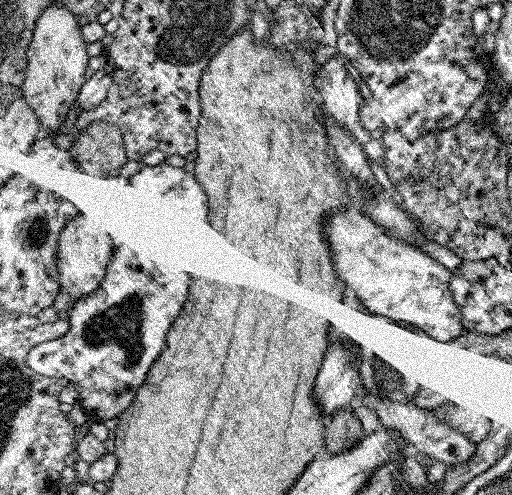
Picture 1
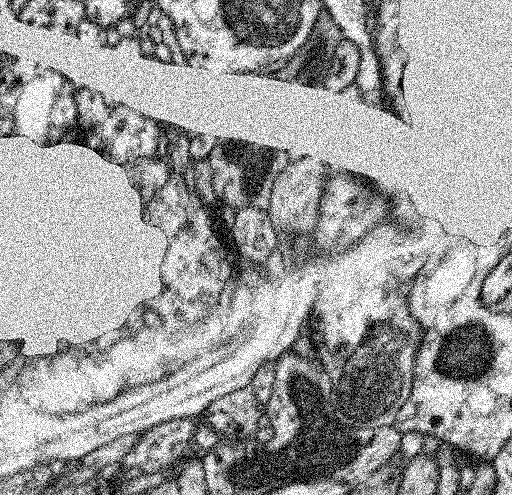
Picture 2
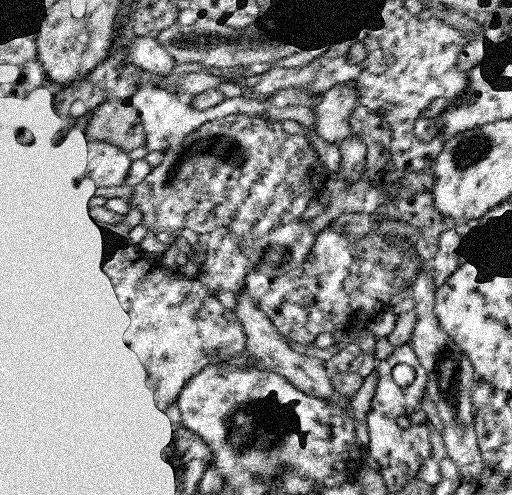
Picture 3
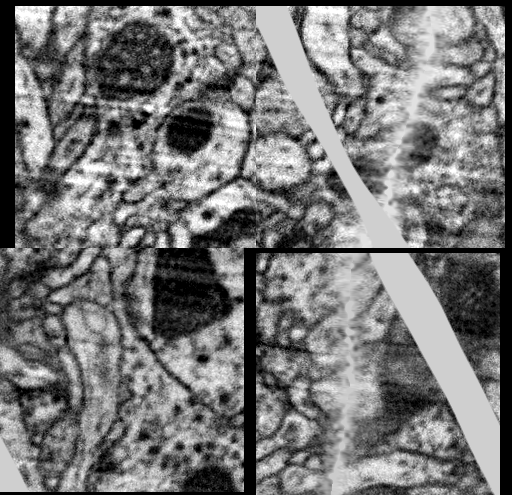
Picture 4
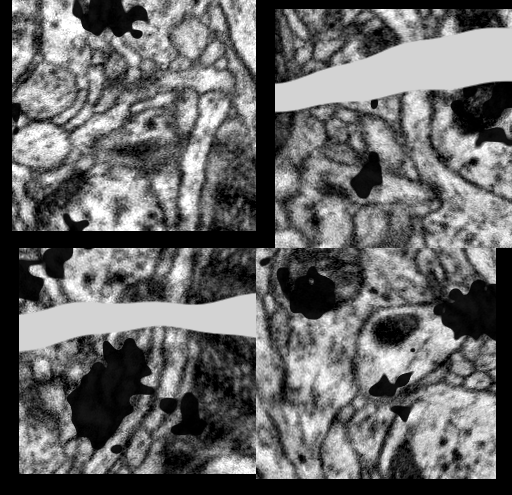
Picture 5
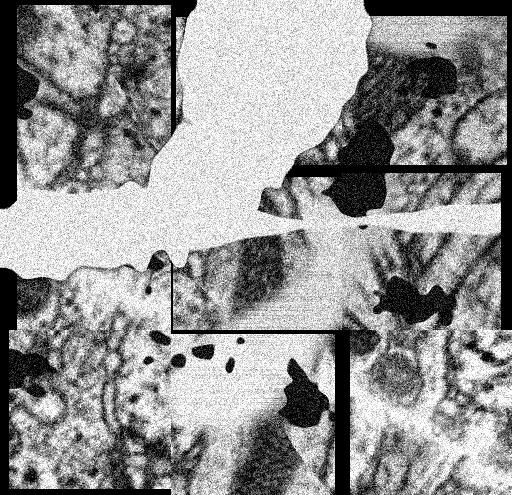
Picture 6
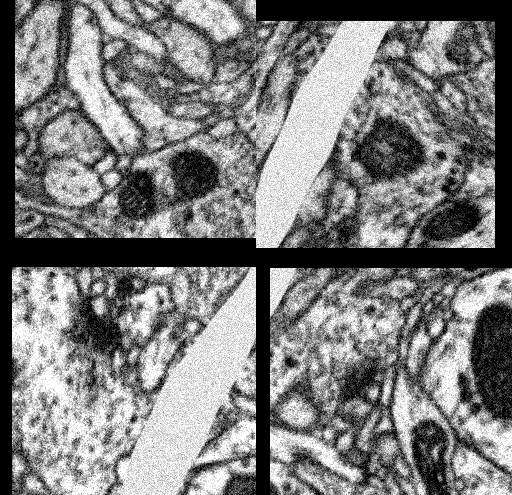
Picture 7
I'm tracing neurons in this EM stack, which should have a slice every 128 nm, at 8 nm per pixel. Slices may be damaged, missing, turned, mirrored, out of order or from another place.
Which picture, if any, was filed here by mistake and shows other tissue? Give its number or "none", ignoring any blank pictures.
2

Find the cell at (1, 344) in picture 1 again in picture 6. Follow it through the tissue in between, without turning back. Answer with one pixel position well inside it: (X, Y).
(70, 472)

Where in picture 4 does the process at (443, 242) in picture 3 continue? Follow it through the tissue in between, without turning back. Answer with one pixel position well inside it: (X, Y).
(95, 285)

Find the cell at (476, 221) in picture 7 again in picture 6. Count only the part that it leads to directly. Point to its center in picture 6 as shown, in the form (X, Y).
(496, 127)

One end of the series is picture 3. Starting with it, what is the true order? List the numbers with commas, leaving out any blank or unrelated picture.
3, 7, 4, 5, 6, 1

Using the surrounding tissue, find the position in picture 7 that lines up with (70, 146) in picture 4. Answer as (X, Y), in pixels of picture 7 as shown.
(323, 234)

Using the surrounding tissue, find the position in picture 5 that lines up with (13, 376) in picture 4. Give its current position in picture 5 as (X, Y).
(306, 179)

